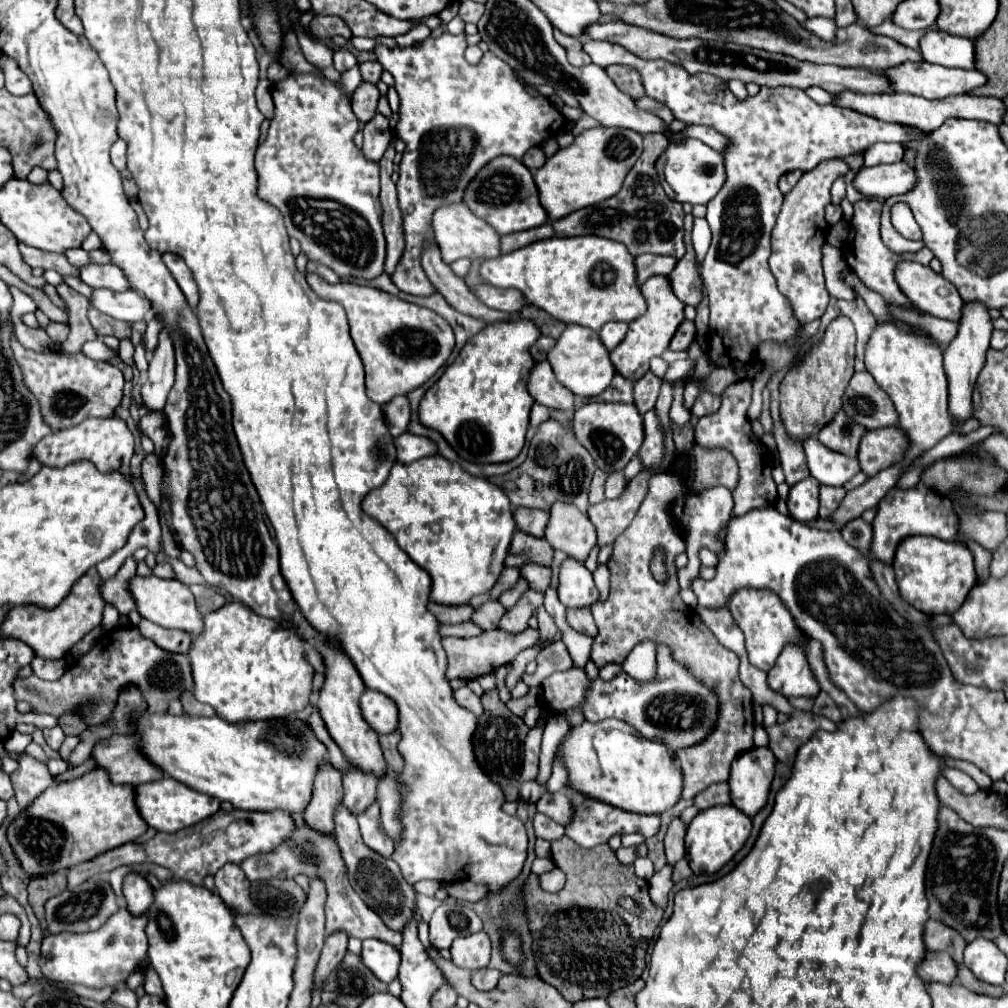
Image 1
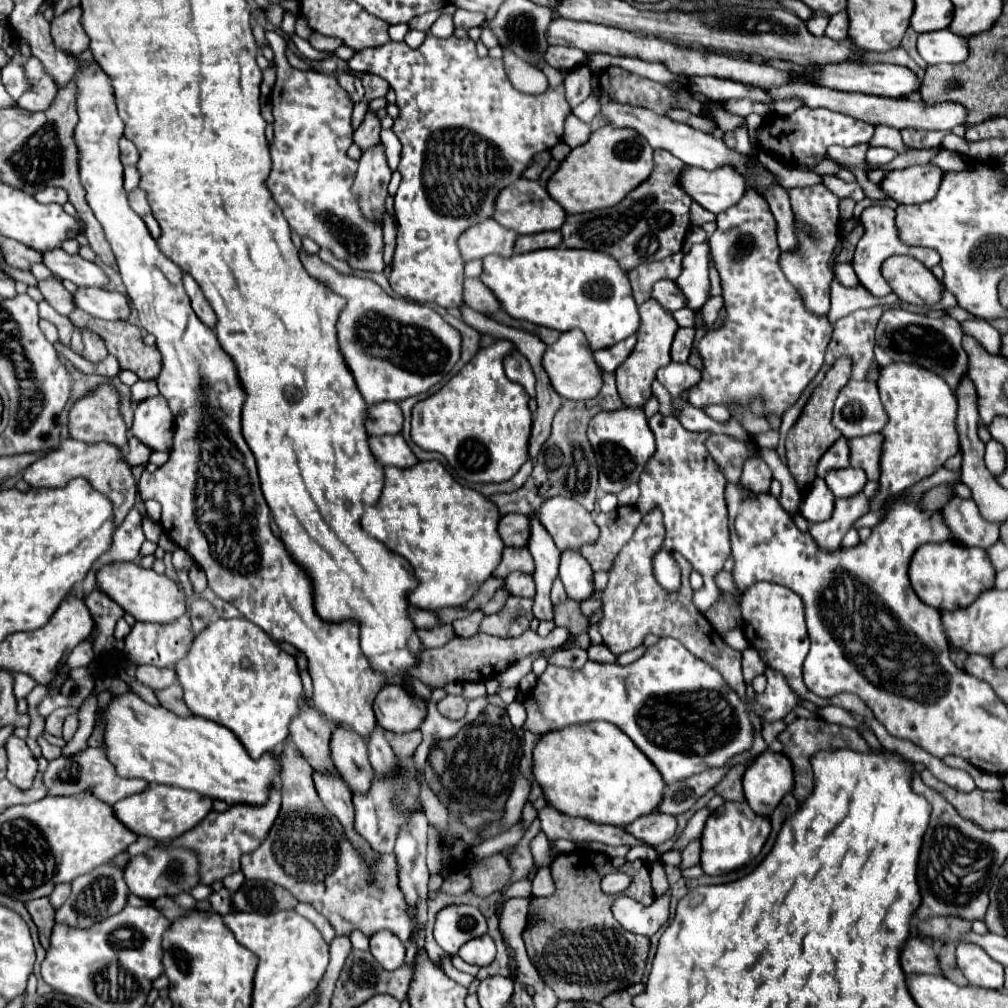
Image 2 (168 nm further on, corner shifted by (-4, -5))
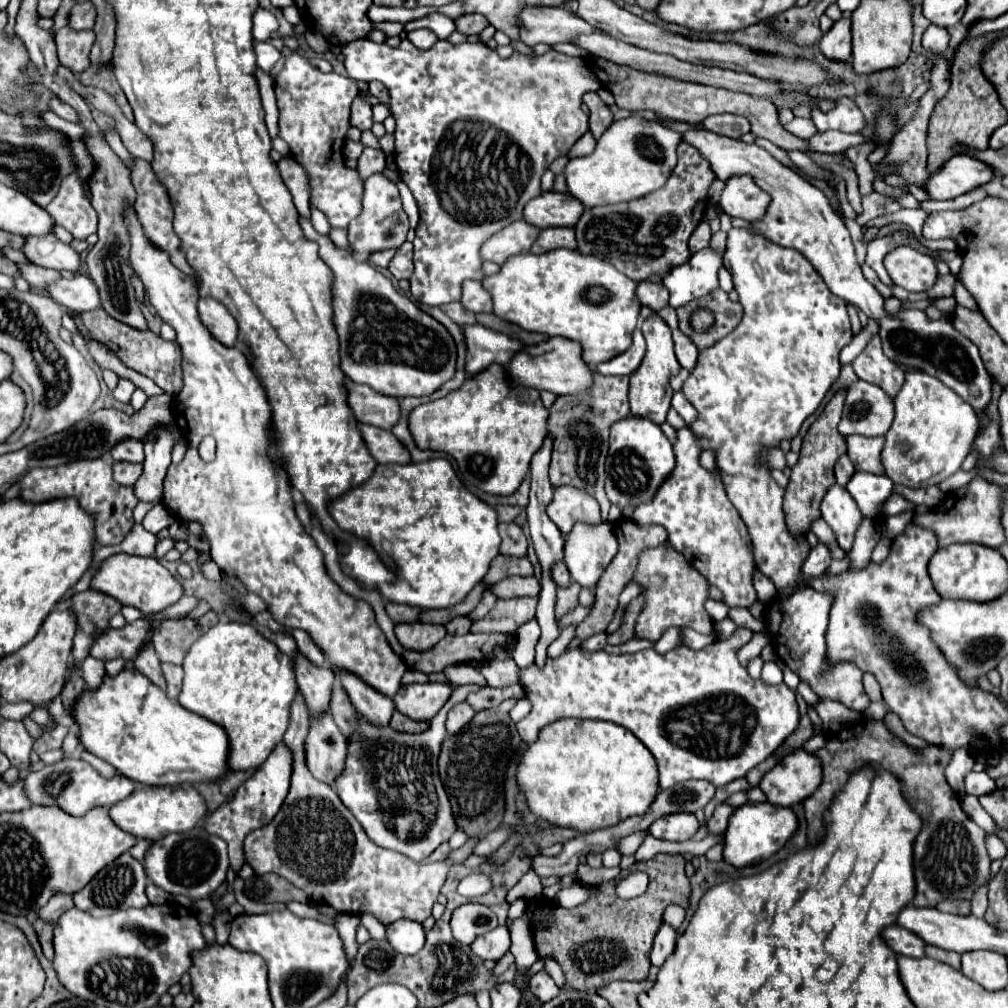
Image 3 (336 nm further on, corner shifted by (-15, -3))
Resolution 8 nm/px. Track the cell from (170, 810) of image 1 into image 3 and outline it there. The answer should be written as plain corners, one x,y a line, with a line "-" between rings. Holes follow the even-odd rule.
179,784
179,786
143,786
141,790
135,790
125,800
113,804
109,808
111,820
125,832
133,834
135,838
145,840
161,840
163,836
171,832
187,832
195,828
195,824
205,818
207,806
201,794
191,784

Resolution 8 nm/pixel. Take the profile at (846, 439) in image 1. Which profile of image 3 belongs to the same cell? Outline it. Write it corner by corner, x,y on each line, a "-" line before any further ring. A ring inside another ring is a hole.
841,456
839,460
837,460
837,464
835,464
835,476
837,476
837,484
839,486
847,486
847,482
851,480
851,476
853,476
853,464
851,464
851,460
847,458
847,456

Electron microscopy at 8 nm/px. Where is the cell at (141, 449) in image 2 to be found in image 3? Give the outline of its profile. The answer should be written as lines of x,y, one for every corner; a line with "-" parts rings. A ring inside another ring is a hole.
113,464
113,478
121,486
133,486
141,476
141,464

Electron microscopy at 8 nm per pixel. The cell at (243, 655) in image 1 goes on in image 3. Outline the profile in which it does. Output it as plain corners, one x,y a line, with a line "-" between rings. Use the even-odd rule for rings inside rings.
219,620
191,646
183,670
185,678
177,700
189,712
223,726
229,740
229,772
261,766
287,730
289,706
297,692
293,658
263,638
251,624

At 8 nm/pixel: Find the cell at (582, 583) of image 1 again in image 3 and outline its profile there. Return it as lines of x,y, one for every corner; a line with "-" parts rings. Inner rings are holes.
611,522
601,524
575,524
565,540
565,564
571,572
571,578
583,588
595,588
603,570
615,558
619,550
619,542
615,536
615,526

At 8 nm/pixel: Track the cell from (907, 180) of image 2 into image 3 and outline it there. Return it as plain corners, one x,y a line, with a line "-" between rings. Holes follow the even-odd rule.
955,156
927,180
927,194
933,200
951,200
967,194
993,178
993,168
971,156

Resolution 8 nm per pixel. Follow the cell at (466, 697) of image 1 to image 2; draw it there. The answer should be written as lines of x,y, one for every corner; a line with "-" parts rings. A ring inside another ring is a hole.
446,696
438,704
438,712
450,720
460,720
466,716
466,706
468,702
462,696

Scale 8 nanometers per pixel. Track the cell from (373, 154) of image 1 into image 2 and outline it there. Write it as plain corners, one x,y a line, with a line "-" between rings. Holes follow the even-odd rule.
376,144
360,156
360,168
354,182
354,194
368,218
382,220
384,202
388,196
388,182
392,170
388,168
384,146

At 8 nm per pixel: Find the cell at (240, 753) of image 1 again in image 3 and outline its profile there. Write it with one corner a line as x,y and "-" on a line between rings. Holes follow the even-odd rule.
121,670
117,676
105,674
99,688
85,688
75,700
73,720
79,726
81,746
131,780
149,786
171,786
183,782
207,782
227,774
227,736
223,736
223,728
187,712
177,700
167,700
165,692
137,670

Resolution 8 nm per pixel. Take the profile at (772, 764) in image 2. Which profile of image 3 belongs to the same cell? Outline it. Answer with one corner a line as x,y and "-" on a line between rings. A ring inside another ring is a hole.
795,750
763,776
759,788
767,794
767,802
793,806
811,796
815,788
819,788
821,780
823,766
819,756

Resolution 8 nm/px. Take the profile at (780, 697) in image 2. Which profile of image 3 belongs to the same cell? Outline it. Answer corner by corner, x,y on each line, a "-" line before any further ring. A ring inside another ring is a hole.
739,628
725,642
709,644
701,650
677,646
667,654
641,650
635,654
611,656
603,650
589,652
577,646
565,650
559,658
547,658
543,668
537,664
519,668
519,686
533,704
531,714
517,722
519,736
525,744
531,744
535,734
557,718
607,720
627,728
649,748
657,760
659,786
663,790
683,780
707,780
713,786
725,786
743,778
751,768
769,758
799,726
799,710
793,690
785,682
769,686
761,678
753,680
739,664
737,650
745,644
743,640
751,638
751,634
753,632
747,628

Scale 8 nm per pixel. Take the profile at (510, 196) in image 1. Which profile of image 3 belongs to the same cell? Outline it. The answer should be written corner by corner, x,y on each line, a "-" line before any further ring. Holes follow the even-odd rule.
543,192
525,206
525,220
537,228
551,226
575,226
581,218
585,206
571,194
561,192

